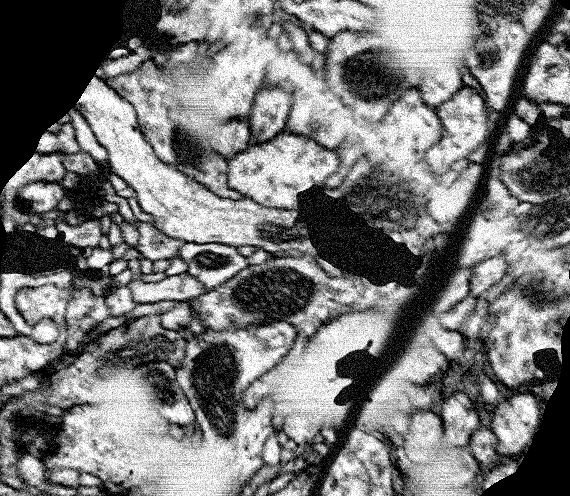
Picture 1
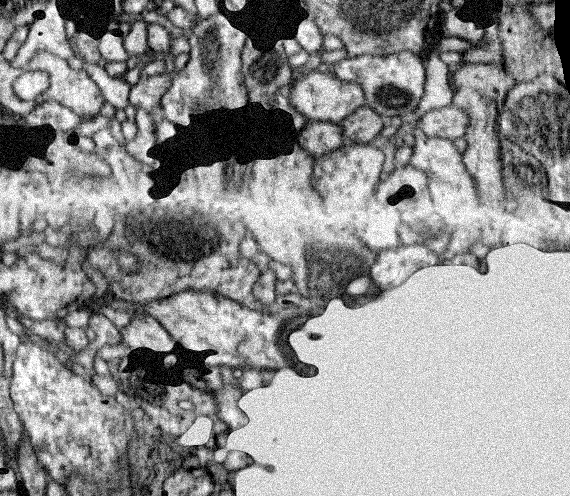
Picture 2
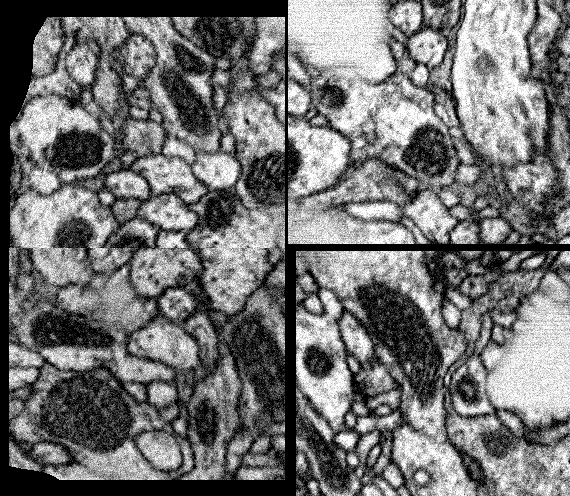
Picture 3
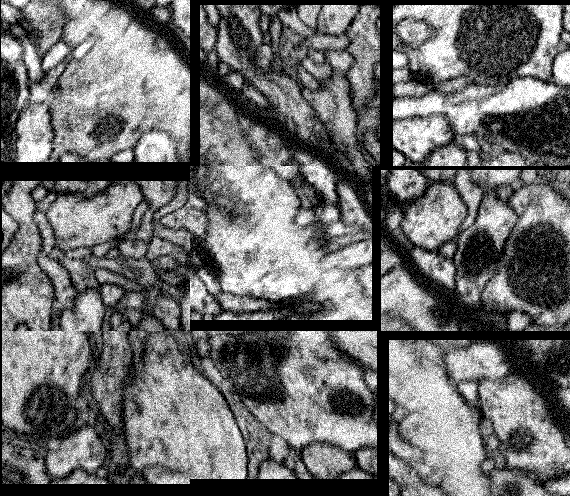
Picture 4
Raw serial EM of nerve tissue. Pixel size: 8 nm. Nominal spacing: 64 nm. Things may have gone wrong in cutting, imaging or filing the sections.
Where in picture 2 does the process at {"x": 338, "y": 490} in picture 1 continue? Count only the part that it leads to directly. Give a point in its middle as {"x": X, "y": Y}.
{"x": 75, "y": 428}

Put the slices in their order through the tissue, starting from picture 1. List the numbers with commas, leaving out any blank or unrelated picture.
1, 2, 3, 4

